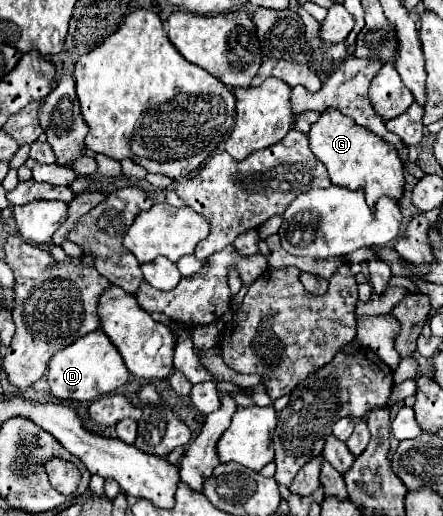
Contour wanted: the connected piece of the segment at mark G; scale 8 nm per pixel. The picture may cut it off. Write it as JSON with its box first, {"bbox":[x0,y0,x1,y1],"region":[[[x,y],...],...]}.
{"bbox":[309,109,405,205],"region":[[[325,109],[321,117],[311,125],[309,143],[313,155],[327,167],[331,183],[359,189],[363,187],[369,197],[369,205],[373,205],[379,197],[403,197],[405,189],[405,175],[403,163],[397,157],[397,149],[387,143],[383,137],[363,129],[351,121],[351,117],[343,115],[339,109]]]}

